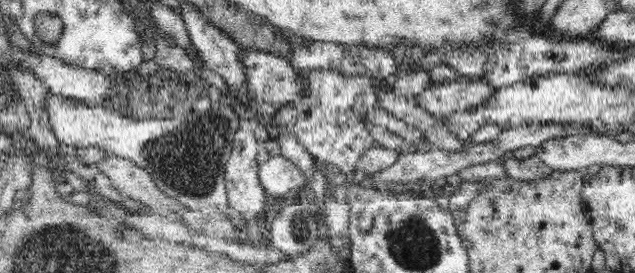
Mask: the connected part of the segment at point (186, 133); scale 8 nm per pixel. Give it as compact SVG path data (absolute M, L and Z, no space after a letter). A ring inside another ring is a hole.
M50 90L43 101L50 129L60 144L76 150L97 147L107 156L129 159L151 175L164 195L176 199L188 211L229 211L224 166L231 152L234 132L240 128L239 117L230 104L214 99L210 111L186 121L138 122L118 115L118 111L90 106L84 100L65 98Z

